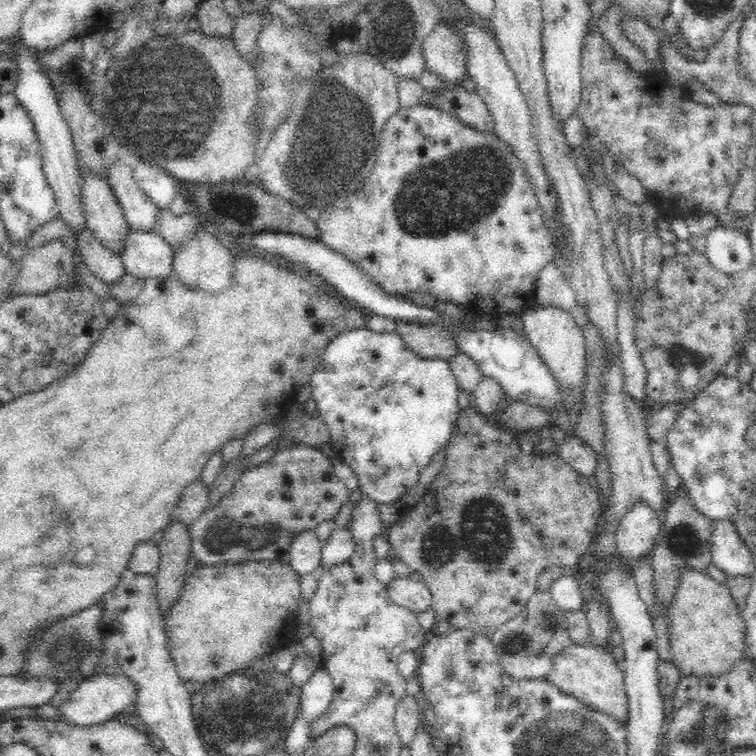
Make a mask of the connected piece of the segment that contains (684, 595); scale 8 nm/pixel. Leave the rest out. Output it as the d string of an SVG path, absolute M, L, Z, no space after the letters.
M682 566L676 572L676 588L666 608L668 642L672 662L684 676L722 674L742 654L744 618L732 604L728 586L712 580L706 572Z

